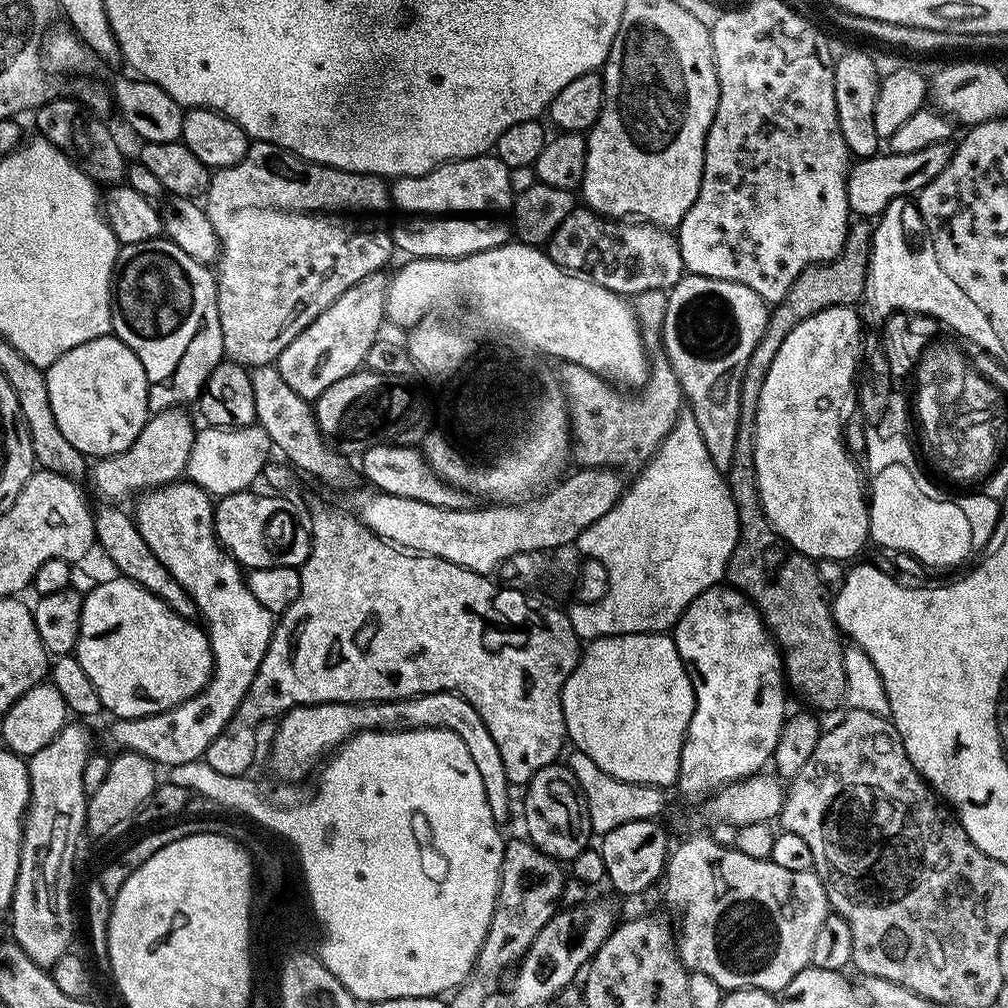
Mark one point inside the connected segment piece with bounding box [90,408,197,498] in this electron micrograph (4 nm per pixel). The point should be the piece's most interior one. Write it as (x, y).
(160, 454)

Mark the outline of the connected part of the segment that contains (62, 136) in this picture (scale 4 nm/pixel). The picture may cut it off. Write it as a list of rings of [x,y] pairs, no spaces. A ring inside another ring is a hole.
[[[50,99],[35,109],[35,116],[36,128],[40,131],[37,133],[66,153],[97,185],[115,186],[125,179],[126,159],[115,134],[104,125],[107,123],[103,119],[93,116],[79,100]]]

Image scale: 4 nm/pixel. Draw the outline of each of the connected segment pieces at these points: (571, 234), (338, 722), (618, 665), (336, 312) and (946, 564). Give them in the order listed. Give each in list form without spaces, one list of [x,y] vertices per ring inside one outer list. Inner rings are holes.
[[[587,206],[577,207],[554,230],[546,245],[548,257],[567,272],[587,276],[598,286],[626,298],[642,293],[669,291],[684,275],[684,263],[681,258],[679,239],[667,229],[659,228],[647,222],[617,222],[615,219],[600,216]]]
[[[425,692],[423,696],[413,696],[410,700],[363,704],[307,704],[285,712],[279,717],[276,726],[276,733],[272,736],[272,772],[280,780],[300,780],[312,771],[313,775],[325,757],[358,732],[400,732],[403,728],[450,730],[462,738],[466,750],[470,750],[470,758],[474,758],[474,766],[478,766],[478,774],[482,774],[482,786],[486,790],[486,806],[490,806],[490,814],[497,824],[507,825],[508,815],[512,812],[513,789],[506,778],[502,753],[498,751],[490,730],[486,730],[482,714],[478,714],[478,710],[474,710],[474,706],[470,706],[470,702],[466,702],[466,698],[456,692]]]
[[[643,632],[642,634],[622,634],[621,636],[602,637],[587,641],[581,651],[580,661],[570,678],[564,683],[564,692],[560,696],[564,704],[564,725],[568,728],[567,739],[572,740],[579,751],[589,755],[598,766],[616,779],[627,783],[655,785],[660,789],[667,789],[667,784],[675,785],[680,779],[680,755],[684,745],[684,735],[690,726],[690,718],[696,709],[696,695],[692,689],[692,680],[688,677],[688,668],[684,659],[678,654],[678,646],[671,635],[662,632]]]
[[[381,270],[362,278],[342,298],[338,298],[286,350],[282,350],[278,367],[282,378],[286,378],[286,386],[294,390],[303,400],[314,402],[334,382],[346,378],[352,372],[363,369],[369,359],[372,347],[380,336],[380,327],[385,327],[386,298],[388,297],[387,271]],[[369,351],[369,352],[368,352]],[[365,359],[365,360],[364,360]]]
[[[912,467],[909,472],[903,468],[888,468],[880,480],[870,480],[870,503],[868,506],[868,534],[884,548],[893,548],[896,552],[905,552],[932,568],[952,568],[963,560],[971,558],[975,552],[985,551],[984,543],[992,536],[996,523],[1000,520],[1001,501],[985,496],[976,490],[969,496],[943,496],[940,492],[927,492],[918,478],[918,472]]]

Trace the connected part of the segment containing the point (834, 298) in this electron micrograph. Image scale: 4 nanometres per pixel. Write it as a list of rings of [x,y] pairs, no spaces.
[[[849,223],[843,250],[825,264],[812,264],[802,270],[784,299],[769,311],[766,330],[758,346],[754,346],[754,354],[750,354],[742,374],[740,426],[744,430],[740,431],[736,439],[736,460],[726,473],[728,489],[734,498],[740,523],[740,537],[728,563],[727,583],[747,596],[760,611],[764,625],[782,653],[787,687],[791,691],[793,688],[809,704],[809,709],[820,708],[821,713],[837,711],[841,707],[839,704],[845,703],[846,666],[845,645],[840,644],[842,633],[832,617],[830,592],[828,596],[824,580],[816,569],[819,568],[817,561],[788,545],[772,528],[772,523],[764,513],[756,481],[756,465],[752,462],[754,436],[748,430],[756,427],[762,382],[766,382],[766,374],[770,374],[770,362],[774,362],[774,354],[778,354],[782,342],[786,342],[786,334],[822,310],[840,305],[856,306],[860,299],[865,299],[873,229],[864,224],[867,223]]]

